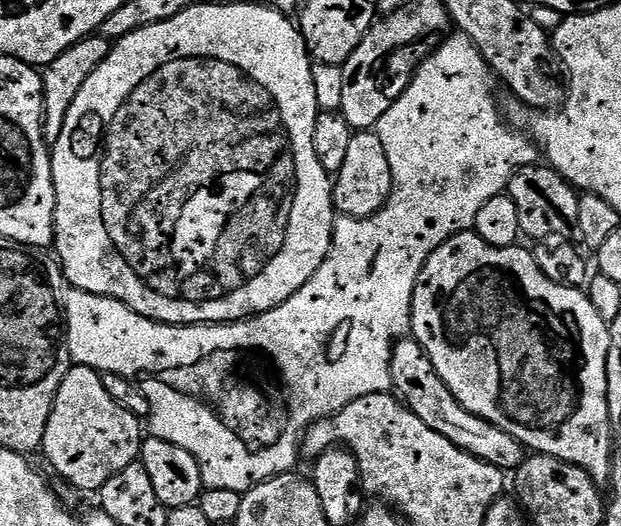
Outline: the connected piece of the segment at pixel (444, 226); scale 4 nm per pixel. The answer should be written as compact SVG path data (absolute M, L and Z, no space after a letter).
M452 33L447 36L441 42L440 46L424 60L424 64L416 70L416 76L412 78L412 84L402 93L402 97L398 97L394 101L394 105L390 105L390 109L386 109L386 113L381 117L375 125L375 132L377 137L382 141L382 149L386 149L386 161L390 161L390 169L392 170L392 192L388 198L388 204L385 205L378 213L374 213L370 217L365 219L349 219L347 217L340 217L336 220L336 228L332 230L332 248L330 253L326 257L326 261L322 261L322 265L318 265L318 273L314 273L314 277L310 277L310 281L306 281L306 285L302 285L302 289L298 289L298 293L294 293L294 297L290 297L282 305L278 305L274 309L270 309L266 313L261 315L254 315L251 319L242 319L239 323L214 323L211 325L173 325L171 323L156 323L153 319L147 319L142 317L138 313L134 313L134 309L130 309L122 301L117 299L111 299L105 295L95 295L94 293L86 293L85 291L77 291L75 289L67 292L66 298L62 303L62 310L64 318L66 320L66 330L68 333L68 348L72 354L73 364L89 367L95 371L101 372L104 375L121 375L126 377L132 383L135 383L139 387L141 393L147 397L150 401L150 413L148 419L150 424L152 423L151 434L157 439L162 441L170 441L174 445L178 445L182 449L186 449L186 453L190 453L194 457L194 461L198 461L198 469L202 469L202 481L205 488L213 487L214 489L234 489L241 493L249 491L252 487L256 487L259 483L265 483L268 479L273 479L275 475L287 475L293 470L292 467L296 463L296 458L301 458L302 455L302 440L304 438L305 431L308 430L312 424L317 423L319 419L328 419L332 415L336 415L342 409L346 409L346 405L350 405L354 401L358 401L362 397L367 395L383 395L393 390L392 385L392 349L405 338L412 330L412 298L414 297L414 289L416 288L416 282L418 277L422 273L422 269L426 265L426 261L433 253L438 250L450 237L455 235L461 235L463 231L471 231L475 228L476 218L478 212L482 210L482 205L486 205L486 201L490 201L490 197L498 197L505 194L508 190L508 182L514 177L514 173L519 167L531 167L537 162L538 159L538 147L535 142L527 134L519 135L515 126L509 125L500 116L500 111L496 108L496 103L492 100L492 94L495 93L496 87L498 88L498 80L492 73L492 68L482 57L482 53L474 45L474 41L470 41L470 37L463 33Z

